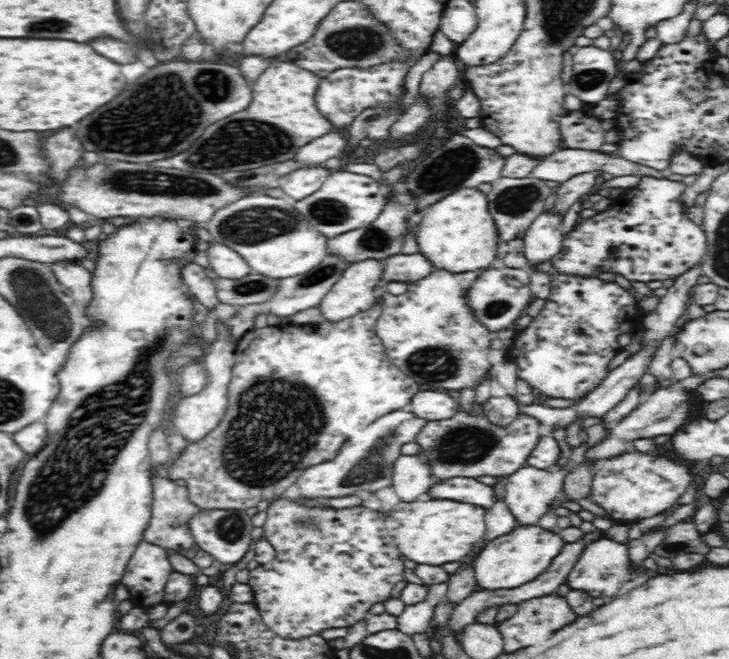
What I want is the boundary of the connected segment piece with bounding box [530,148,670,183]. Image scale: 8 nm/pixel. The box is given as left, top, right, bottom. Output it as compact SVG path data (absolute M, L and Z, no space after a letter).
M560 148L552 156L542 159L533 168L531 177L542 181L565 182L574 176L601 170L602 173L610 173L618 176L641 176L642 178L660 178L670 180L668 169L656 170L645 167L643 164L629 163L621 159L617 154L603 156L594 150L573 150L572 148Z

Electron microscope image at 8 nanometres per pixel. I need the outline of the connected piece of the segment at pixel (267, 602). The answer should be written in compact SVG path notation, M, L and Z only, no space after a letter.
M278 498L269 504L262 528L263 536L275 548L275 555L272 562L250 570L248 584L263 622L280 637L308 637L332 628L351 628L352 624L366 620L371 608L386 601L394 586L405 580L404 556L388 535L384 514L364 505L341 509L307 507L288 498Z

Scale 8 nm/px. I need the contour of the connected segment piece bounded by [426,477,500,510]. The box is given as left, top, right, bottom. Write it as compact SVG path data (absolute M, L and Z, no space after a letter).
M454 477L443 480L442 483L433 483L426 498L468 502L468 504L476 504L476 506L482 506L488 510L500 499L500 495L496 493L494 487L483 484L477 479Z

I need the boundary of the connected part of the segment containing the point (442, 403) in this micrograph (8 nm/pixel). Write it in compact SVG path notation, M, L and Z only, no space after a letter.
M419 391L402 411L412 412L425 421L442 421L456 412L458 400L442 391Z

